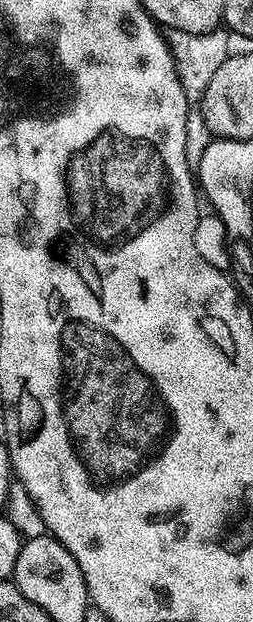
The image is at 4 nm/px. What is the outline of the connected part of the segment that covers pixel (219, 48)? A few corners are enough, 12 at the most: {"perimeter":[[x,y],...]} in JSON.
{"perimeter":[[228,30],[177,33],[171,54],[187,100],[185,151],[198,166],[213,139],[205,87],[228,57]]}

